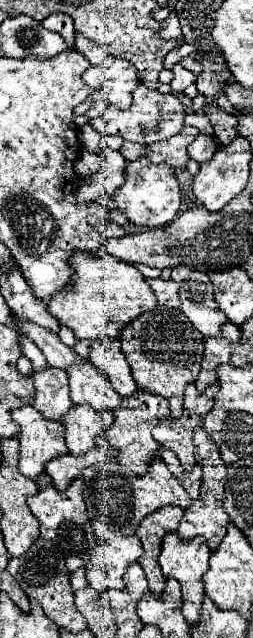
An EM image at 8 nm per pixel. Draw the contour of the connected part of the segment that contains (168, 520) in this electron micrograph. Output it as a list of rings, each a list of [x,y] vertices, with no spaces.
[[[164,507],[164,509],[156,511],[156,515],[148,515],[148,519],[144,519],[144,523],[140,523],[140,527],[136,531],[136,535],[140,537],[142,547],[144,547],[144,555],[140,557],[140,565],[146,573],[152,595],[164,595],[166,579],[160,571],[158,555],[162,549],[162,539],[168,533],[178,531],[178,523],[182,519],[182,513],[184,511],[180,511],[180,507]]]

